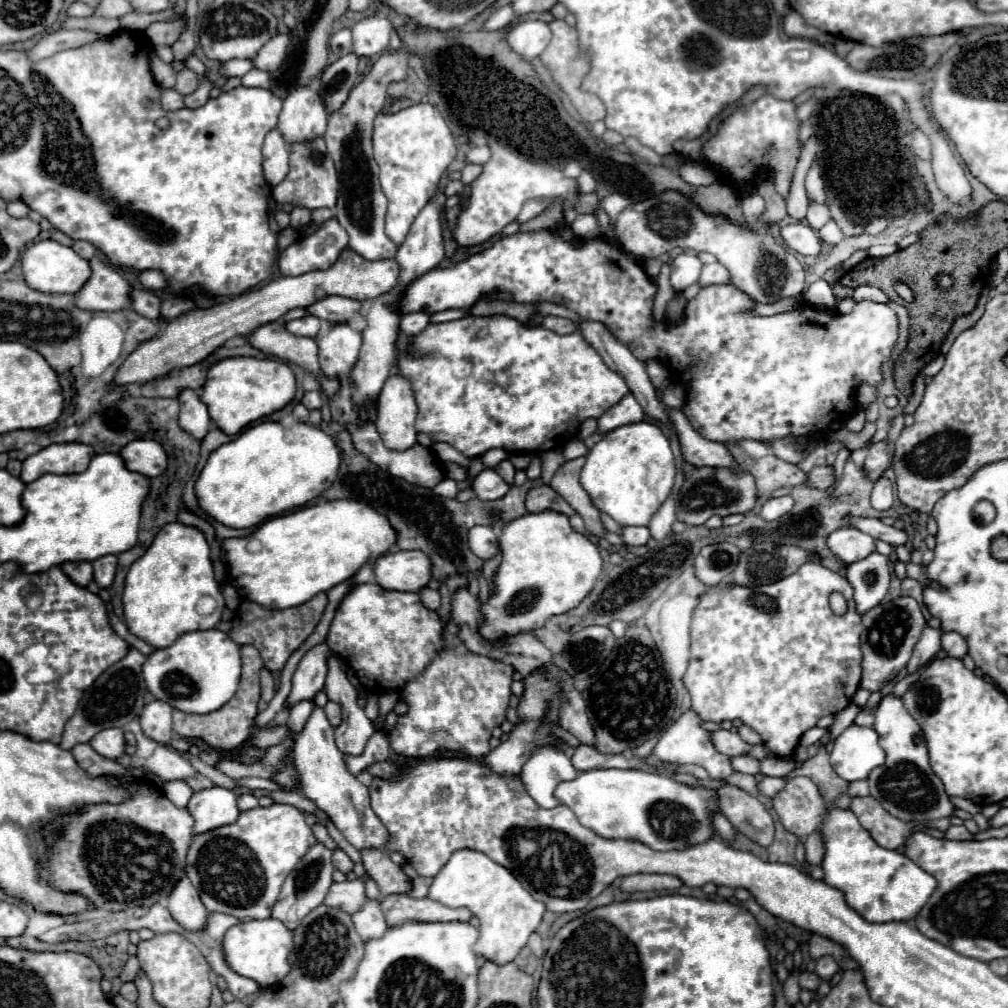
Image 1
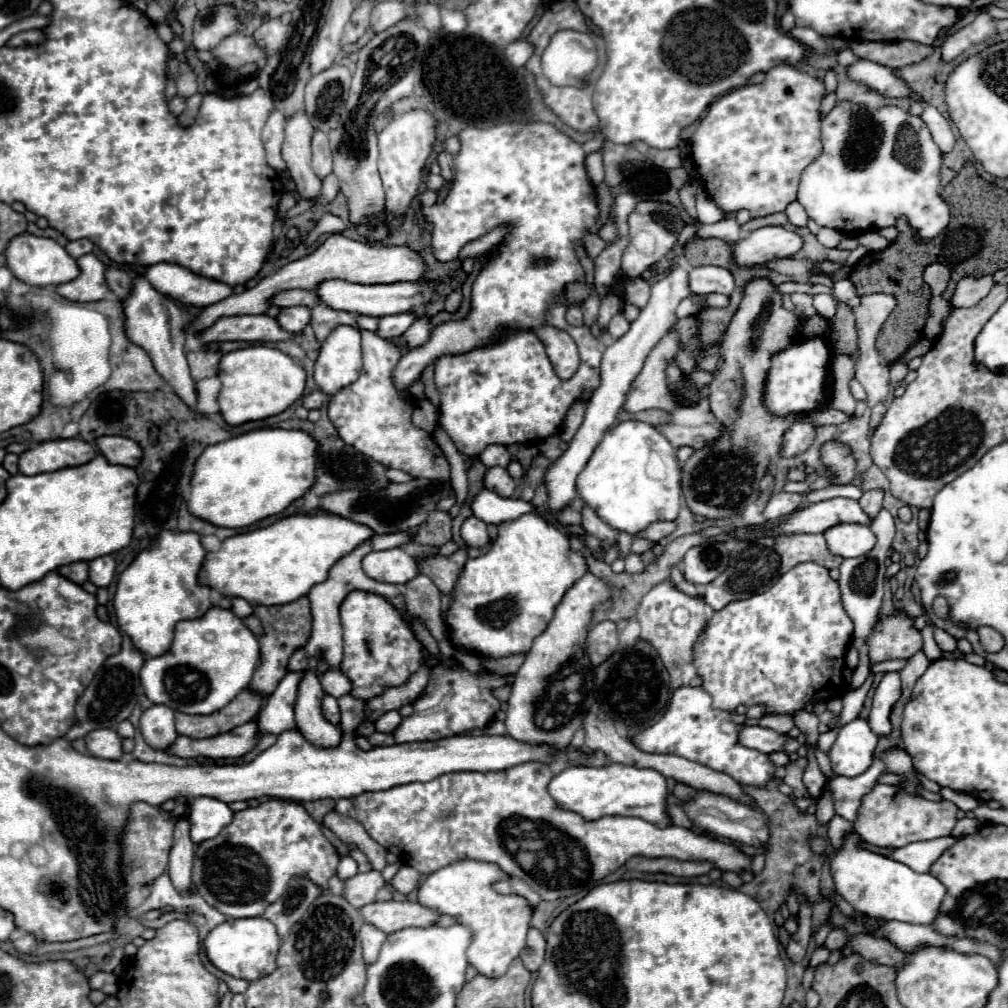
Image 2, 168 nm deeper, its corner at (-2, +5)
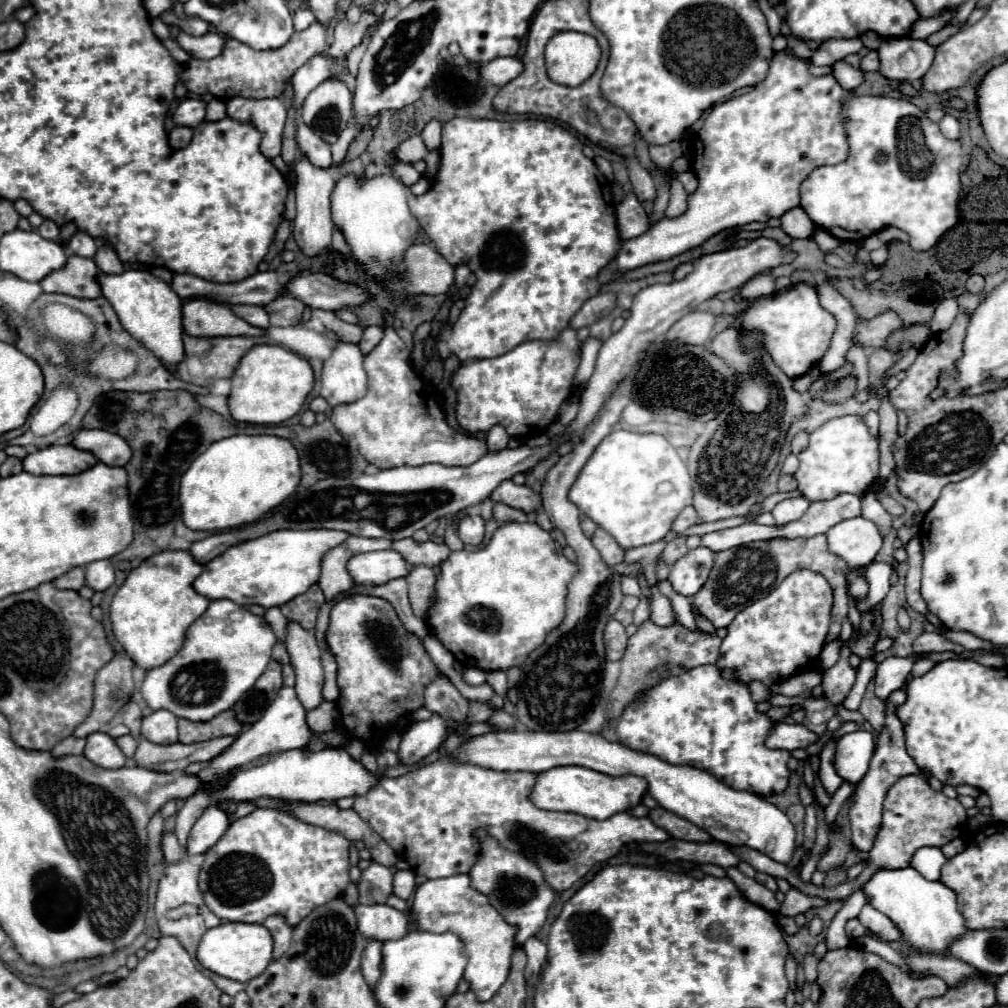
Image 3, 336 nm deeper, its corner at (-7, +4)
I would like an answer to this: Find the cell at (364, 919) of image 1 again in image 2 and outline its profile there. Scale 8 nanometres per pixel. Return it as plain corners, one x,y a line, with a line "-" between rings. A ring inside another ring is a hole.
364,924
360,930
360,938
362,938
362,956
366,964
372,964
378,958
378,952
386,940
386,934
370,924

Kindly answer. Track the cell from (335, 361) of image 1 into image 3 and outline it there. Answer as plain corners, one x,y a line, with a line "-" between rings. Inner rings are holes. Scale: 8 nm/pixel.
339,341
331,357
323,363
321,397
331,407
359,399
367,389
363,353
357,343

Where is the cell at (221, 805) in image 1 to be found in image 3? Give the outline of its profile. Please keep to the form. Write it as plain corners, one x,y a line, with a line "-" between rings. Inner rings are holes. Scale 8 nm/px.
209,805
191,829
187,855
205,853
207,849
211,849
211,845
215,845
215,841
219,841
219,837
225,835
229,825
229,815
219,805

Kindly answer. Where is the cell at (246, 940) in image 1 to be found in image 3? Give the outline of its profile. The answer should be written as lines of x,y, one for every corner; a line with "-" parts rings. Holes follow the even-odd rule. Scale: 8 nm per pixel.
221,923
201,937
201,943
197,947
197,959
205,969
213,973
245,983
253,977
259,977
273,961
273,937
265,925

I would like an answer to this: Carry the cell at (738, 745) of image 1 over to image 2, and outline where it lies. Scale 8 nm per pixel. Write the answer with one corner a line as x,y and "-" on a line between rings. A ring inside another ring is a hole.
746,726
740,732
740,744
760,750
760,752
778,752
784,750
784,744
790,740
788,734
780,734
776,730
770,728
762,728
762,726

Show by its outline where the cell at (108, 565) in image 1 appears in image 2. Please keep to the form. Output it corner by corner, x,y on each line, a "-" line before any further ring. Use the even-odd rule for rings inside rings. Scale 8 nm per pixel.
100,556
100,558
94,558
88,562
90,582
98,588
106,588
112,582
114,570
116,570
116,564
114,564
112,556

